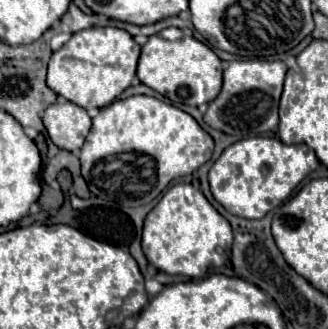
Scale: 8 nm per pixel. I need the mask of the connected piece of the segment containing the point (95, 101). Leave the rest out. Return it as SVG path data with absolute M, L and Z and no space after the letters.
M90 27L78 31L62 49L52 53L48 63L48 87L84 109L104 107L130 87L140 52L140 45L124 29Z

